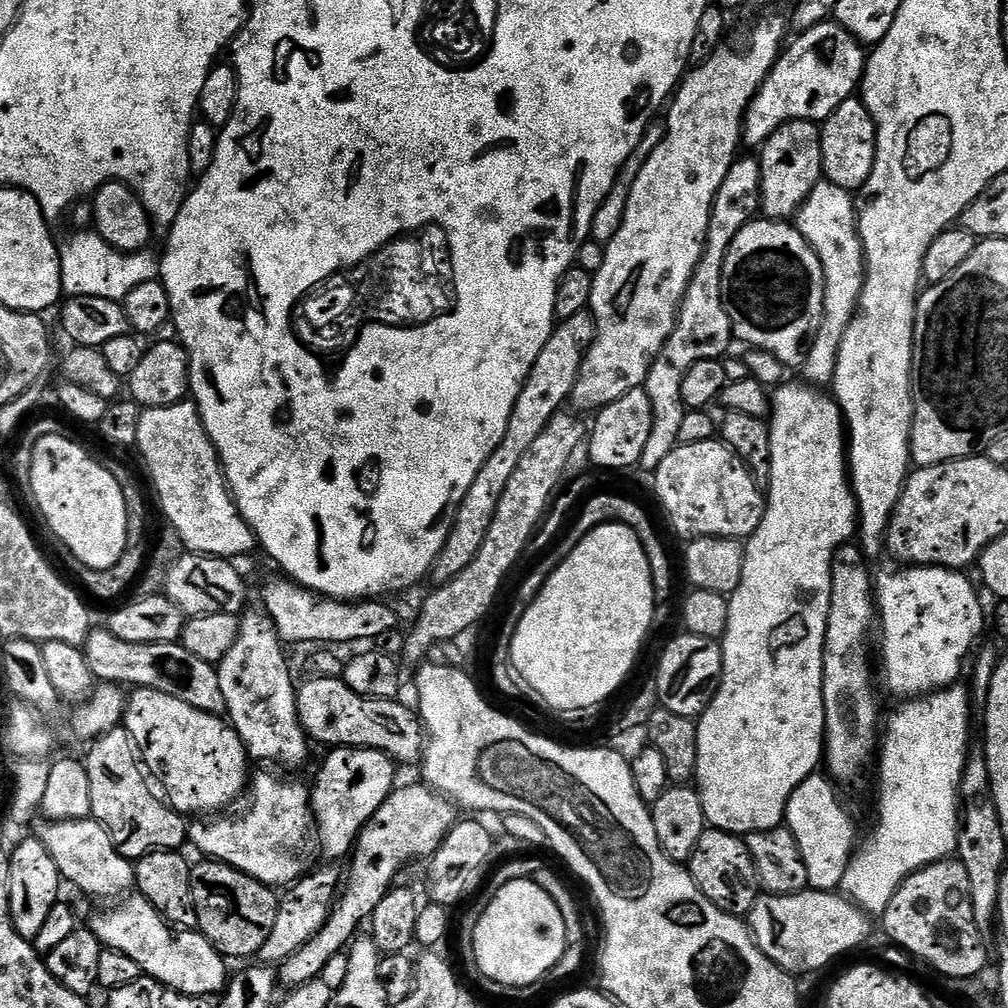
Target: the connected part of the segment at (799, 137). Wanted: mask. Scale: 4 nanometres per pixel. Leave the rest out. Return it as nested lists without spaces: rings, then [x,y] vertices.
[[[791,120],[759,149],[758,159],[760,168],[764,171],[763,215],[769,220],[791,221],[814,190],[814,186],[822,180],[824,167],[819,127],[810,120]]]

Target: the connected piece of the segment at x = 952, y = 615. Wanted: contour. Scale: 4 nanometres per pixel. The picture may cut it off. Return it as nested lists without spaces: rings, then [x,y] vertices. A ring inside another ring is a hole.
[[[904,566],[899,569],[901,572],[884,572],[875,577],[874,580],[874,599],[876,602],[876,607],[878,609],[878,632],[880,628],[880,664],[878,660],[878,668],[880,671],[880,668],[882,671],[884,671],[884,684],[886,687],[889,688],[890,691],[893,692],[896,696],[904,696],[900,698],[915,698],[918,696],[929,696],[932,692],[941,692],[943,688],[950,688],[953,684],[957,683],[961,679],[960,677],[960,671],[964,668],[964,659],[967,658],[968,655],[971,657],[973,655],[972,652],[972,643],[975,642],[976,639],[980,636],[980,631],[984,628],[984,608],[982,605],[980,605],[980,596],[978,593],[976,593],[976,588],[974,585],[971,584],[970,581],[967,580],[965,573],[960,570],[953,570],[951,568],[929,568],[927,566]]]

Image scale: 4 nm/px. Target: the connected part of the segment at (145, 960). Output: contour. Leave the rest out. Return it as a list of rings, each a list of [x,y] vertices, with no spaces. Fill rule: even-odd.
[[[139,894],[129,895],[115,906],[105,908],[108,909],[90,921],[92,933],[105,949],[134,958],[143,975],[151,976],[175,992],[205,998],[223,993],[230,979],[225,957],[199,930],[173,930]]]

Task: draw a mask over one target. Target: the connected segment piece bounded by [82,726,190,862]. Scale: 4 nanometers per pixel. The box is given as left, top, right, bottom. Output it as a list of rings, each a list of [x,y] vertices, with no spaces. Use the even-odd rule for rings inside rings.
[[[117,726],[103,732],[91,741],[89,748],[92,749],[88,757],[83,757],[82,763],[90,778],[91,819],[97,820],[106,834],[110,834],[114,850],[118,850],[122,858],[135,862],[152,852],[183,849],[188,840],[189,821],[159,795],[156,797],[151,786],[144,781],[146,772],[127,728]]]

